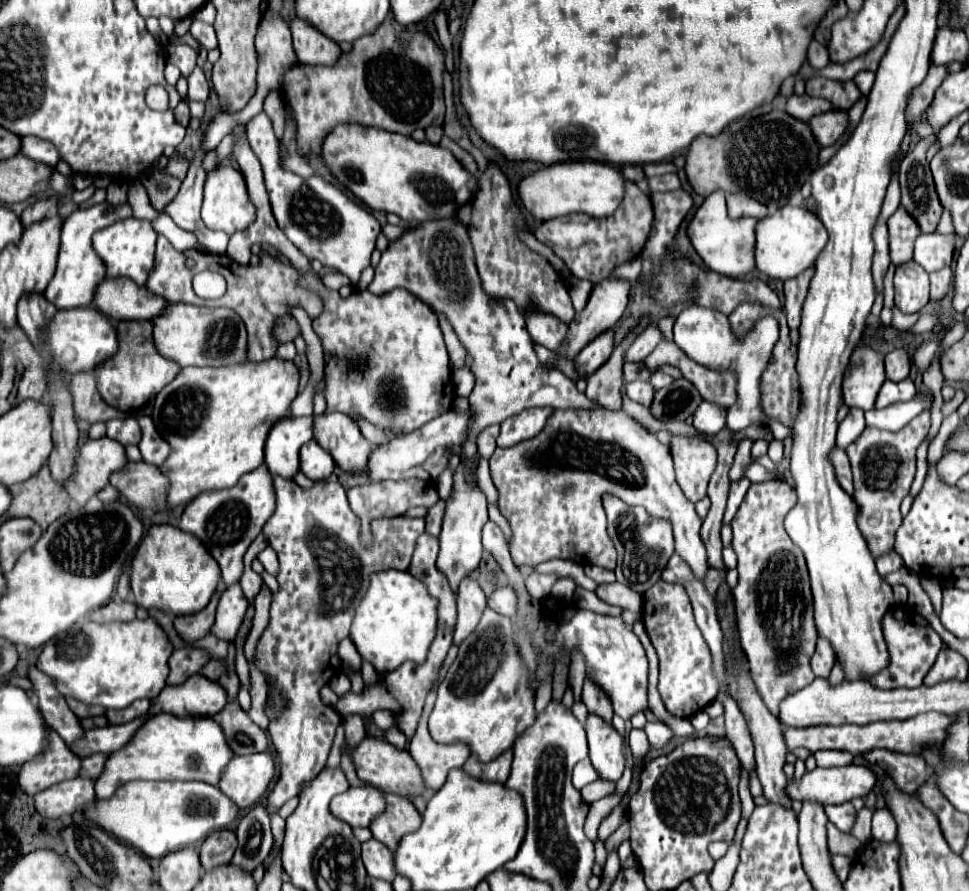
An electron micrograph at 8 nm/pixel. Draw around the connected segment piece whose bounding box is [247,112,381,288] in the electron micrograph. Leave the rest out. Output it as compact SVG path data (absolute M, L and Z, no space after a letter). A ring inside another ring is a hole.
M259 112L247 122L247 138L251 149L262 165L265 174L265 186L271 200L273 216L285 236L309 258L319 260L323 266L337 268L351 280L351 286L357 288L363 268L369 266L371 252L375 248L377 234L381 232L379 222L363 206L353 202L343 190L325 182L319 176L301 178L289 170L283 170L279 164L277 138L271 128L271 120L265 112ZM327 204L327 214L325 214Z

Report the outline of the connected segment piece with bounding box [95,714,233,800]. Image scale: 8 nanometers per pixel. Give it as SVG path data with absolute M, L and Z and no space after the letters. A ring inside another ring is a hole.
M153 714L129 746L109 754L105 770L95 782L95 792L97 798L107 800L113 798L117 788L133 780L201 780L217 786L231 758L233 750L229 750L229 744L225 742L225 732L213 718Z

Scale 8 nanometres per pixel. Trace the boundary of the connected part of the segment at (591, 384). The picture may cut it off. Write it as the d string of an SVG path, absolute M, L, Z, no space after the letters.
M641 326L629 334L625 338L625 342L621 342L609 362L605 362L597 372L593 372L587 380L587 398L597 402L599 406L611 406L611 408L619 408L621 406L621 386L623 386L623 374L621 374L621 368L623 368L623 352L625 348L633 342L633 338L639 334L639 330L643 330Z

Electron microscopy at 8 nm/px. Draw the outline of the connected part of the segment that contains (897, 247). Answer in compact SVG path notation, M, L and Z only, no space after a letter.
M899 206L897 212L887 220L889 226L889 252L891 262L895 266L901 266L911 260L913 256L913 242L921 234L913 218Z

